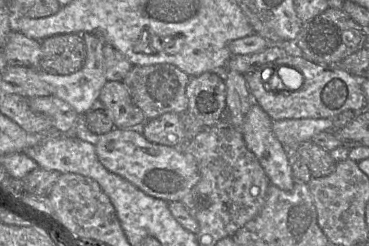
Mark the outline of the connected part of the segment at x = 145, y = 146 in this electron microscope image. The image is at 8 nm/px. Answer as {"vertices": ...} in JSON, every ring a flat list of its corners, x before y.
{"vertices":[[113,128,98,136,95,150,107,170,125,178,147,195,166,202,181,201,200,179,196,161,182,147,152,143,140,129]]}

